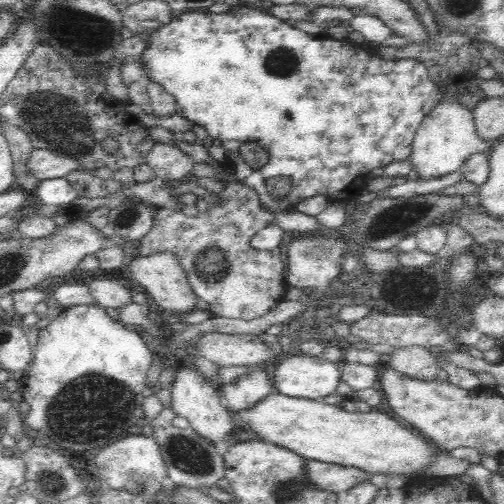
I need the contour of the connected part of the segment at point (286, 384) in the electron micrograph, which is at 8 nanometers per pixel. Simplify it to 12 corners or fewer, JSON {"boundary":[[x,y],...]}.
{"boundary":[[308,355],[282,360],[277,393],[318,400],[335,393],[338,364]]}

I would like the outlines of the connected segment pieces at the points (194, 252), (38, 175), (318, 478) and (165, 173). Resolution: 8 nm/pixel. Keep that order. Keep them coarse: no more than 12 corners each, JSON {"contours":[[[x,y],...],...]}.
{"contours":[[[195,181],[157,209],[136,253],[175,254],[212,317],[252,320],[283,298],[272,215],[236,181],[206,205]],[[34,148],[24,169],[36,180],[64,178],[78,161]],[[308,461],[314,486],[331,494],[371,476],[360,468]],[[156,143],[145,163],[162,180],[192,175],[195,162],[175,145]]]}

